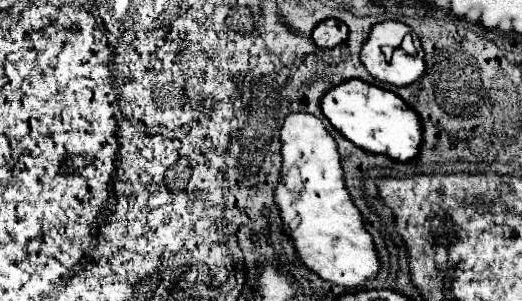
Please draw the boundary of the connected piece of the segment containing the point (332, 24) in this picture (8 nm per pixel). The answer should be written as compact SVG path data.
M327 18L313 30L313 40L321 48L335 48L337 44L345 42L347 26L335 18Z

